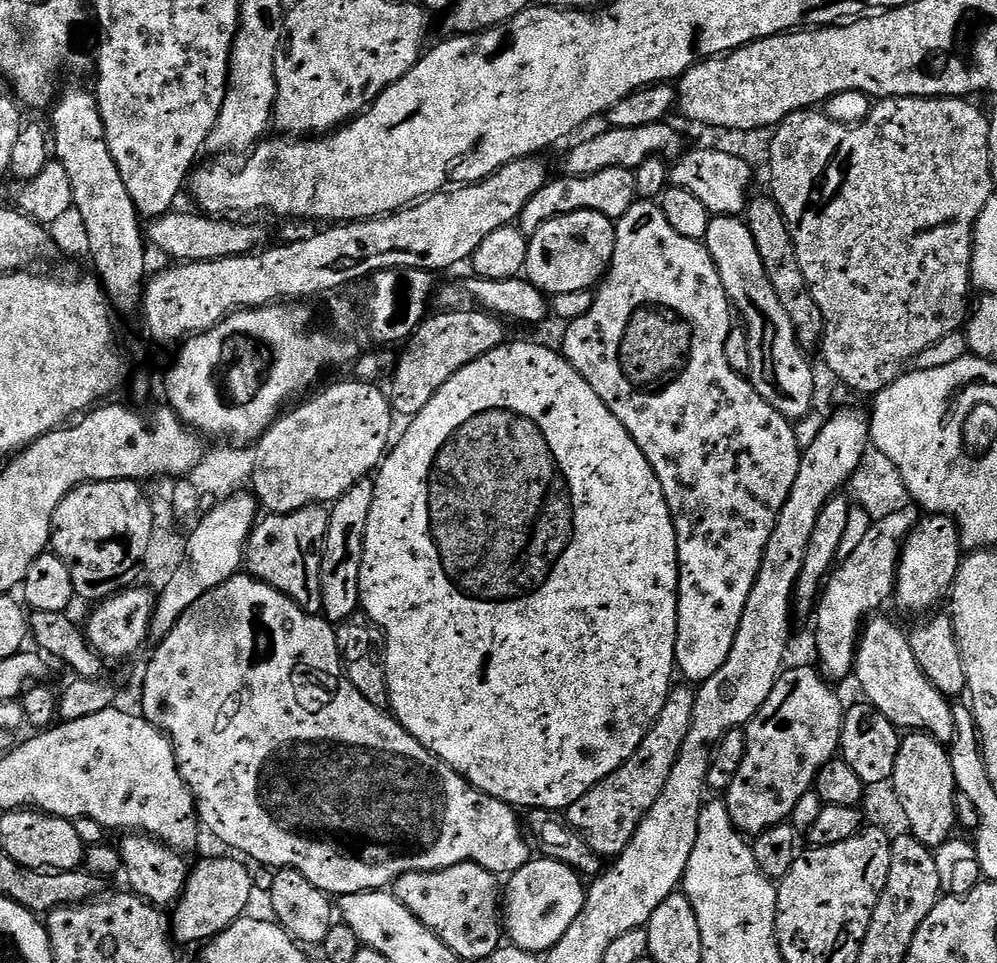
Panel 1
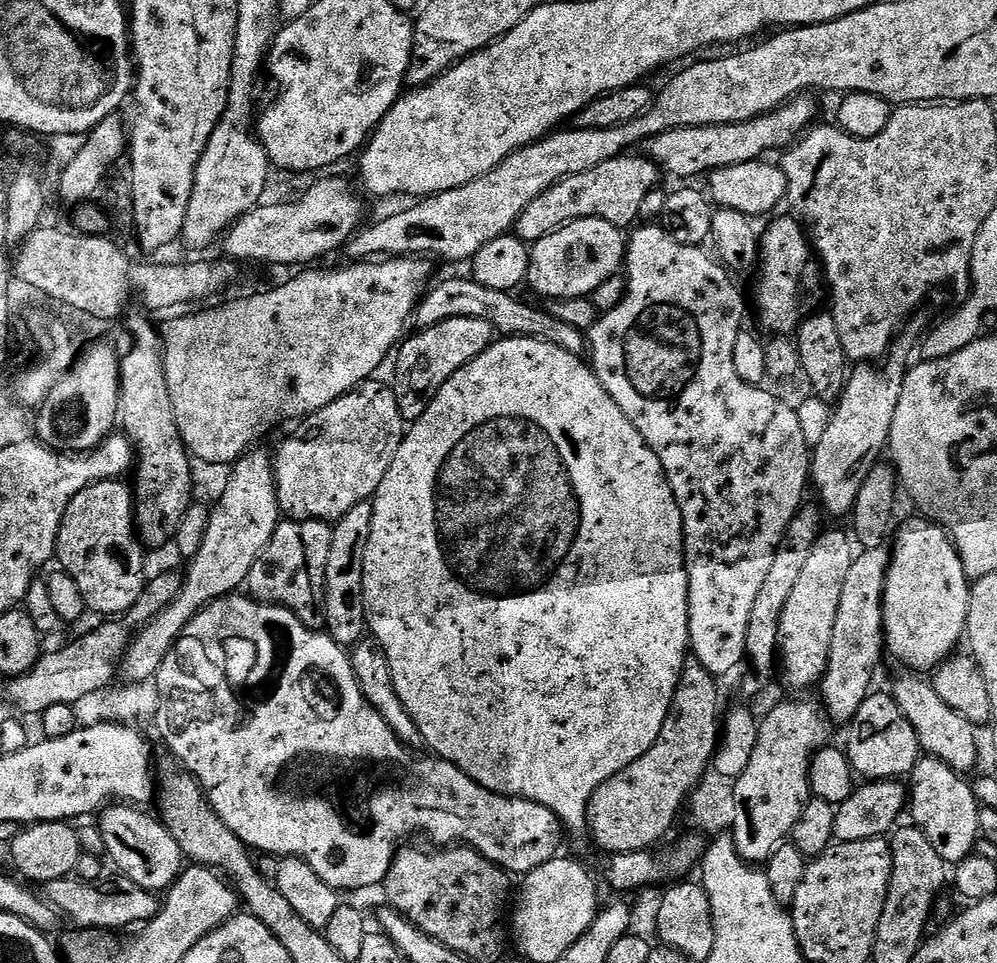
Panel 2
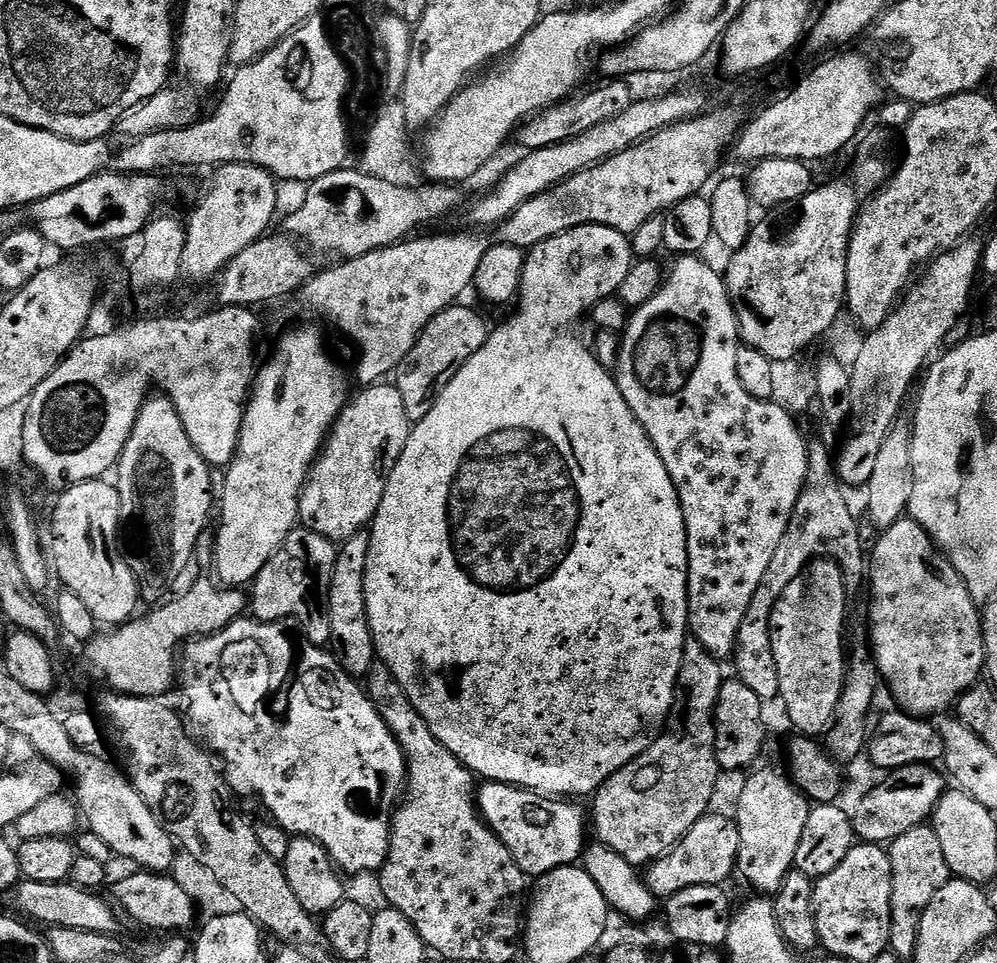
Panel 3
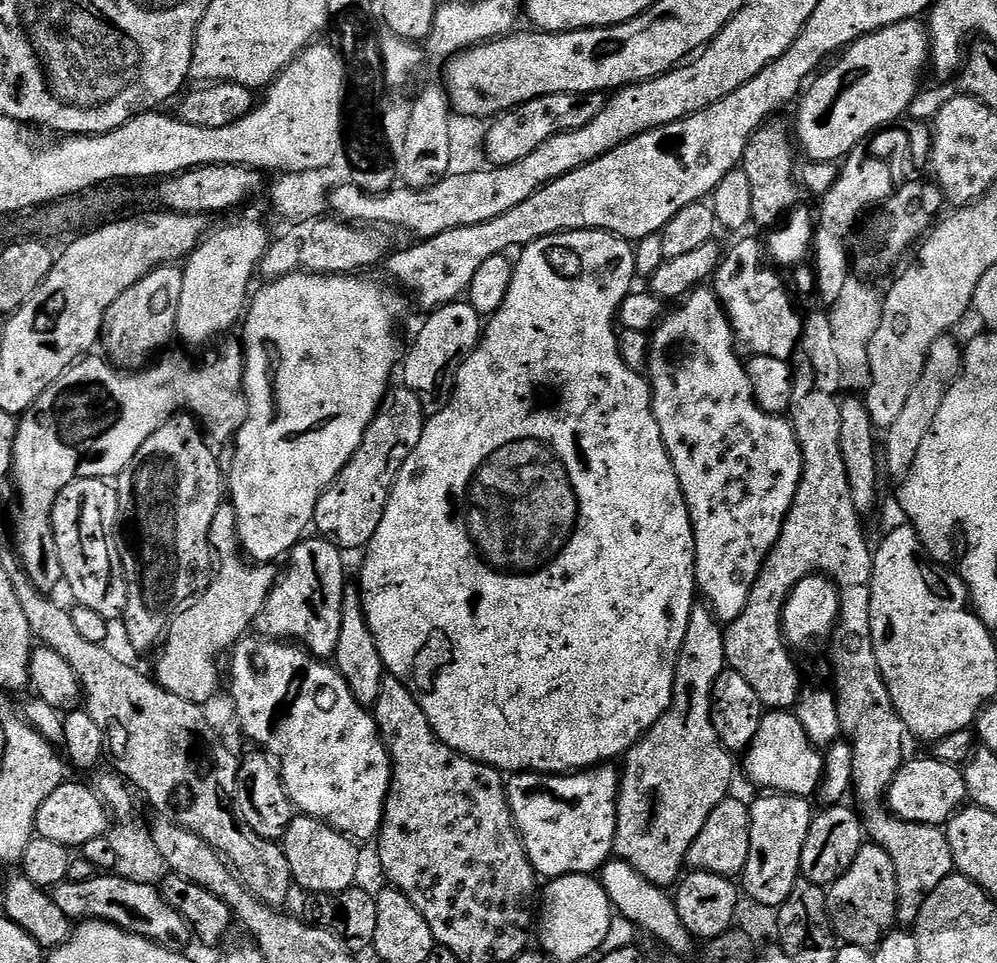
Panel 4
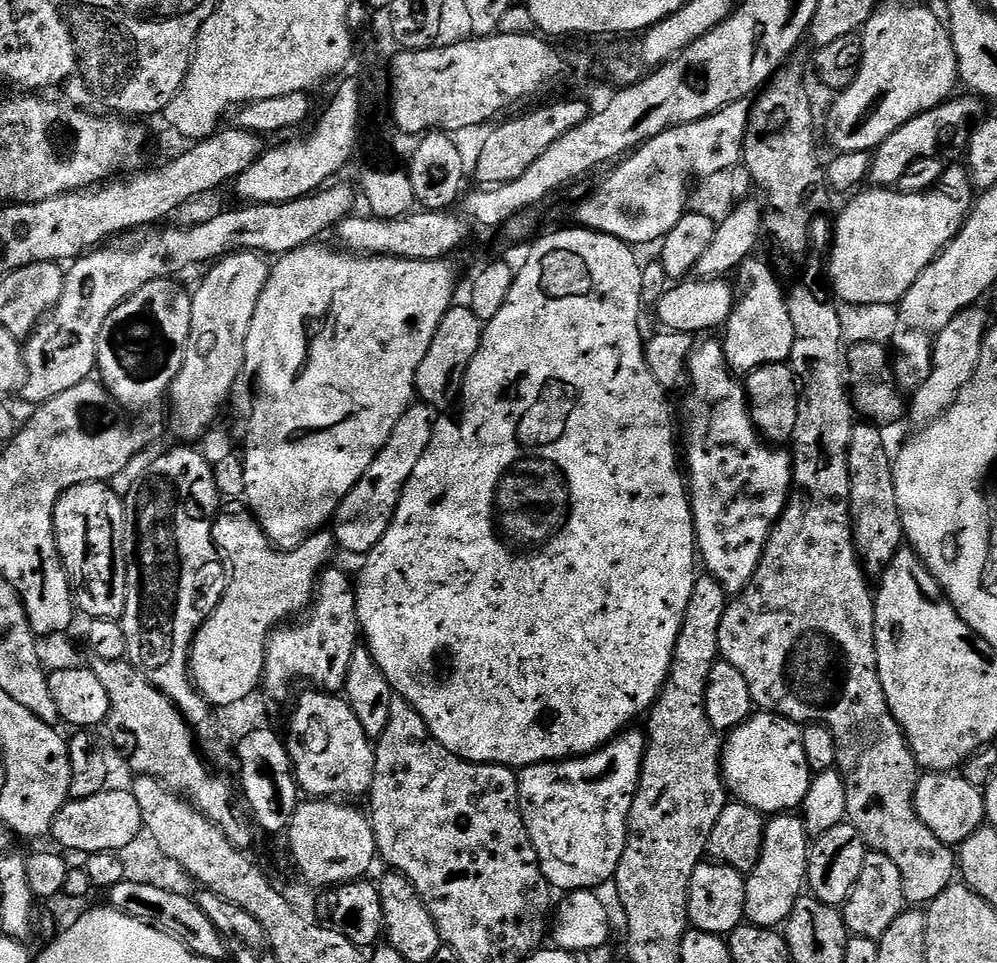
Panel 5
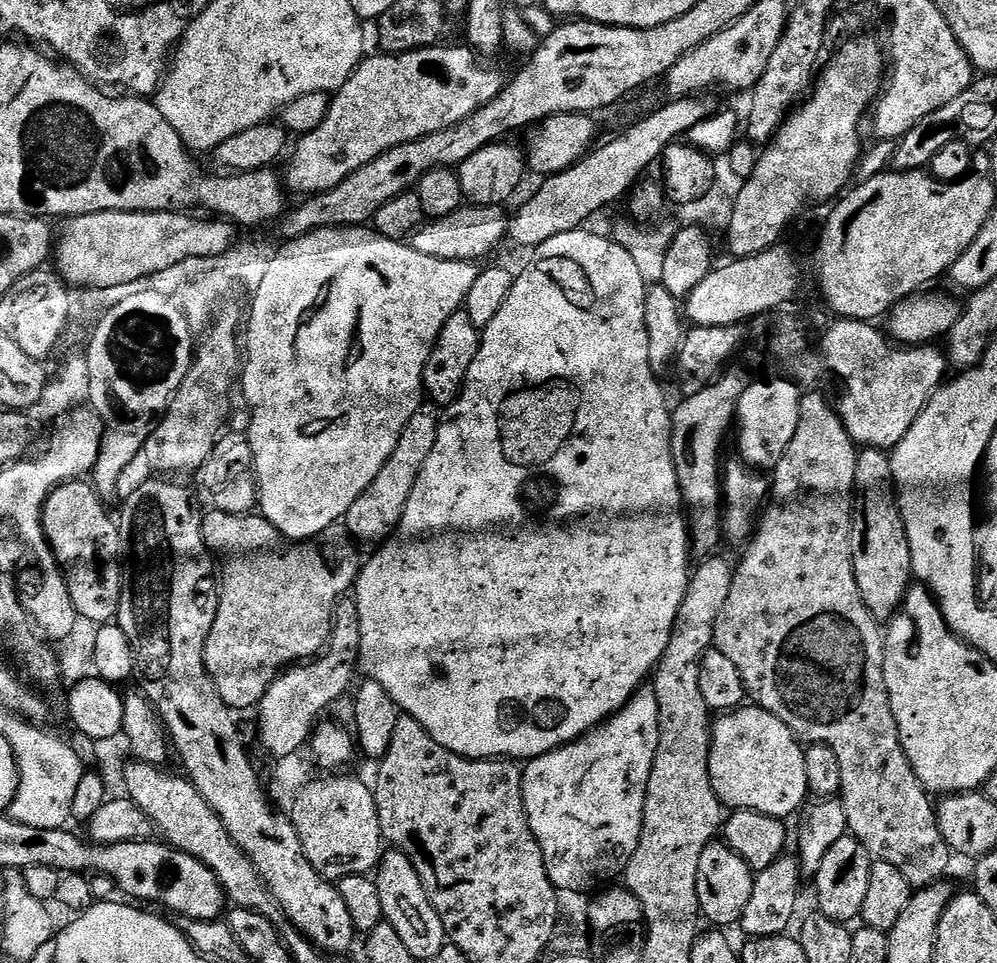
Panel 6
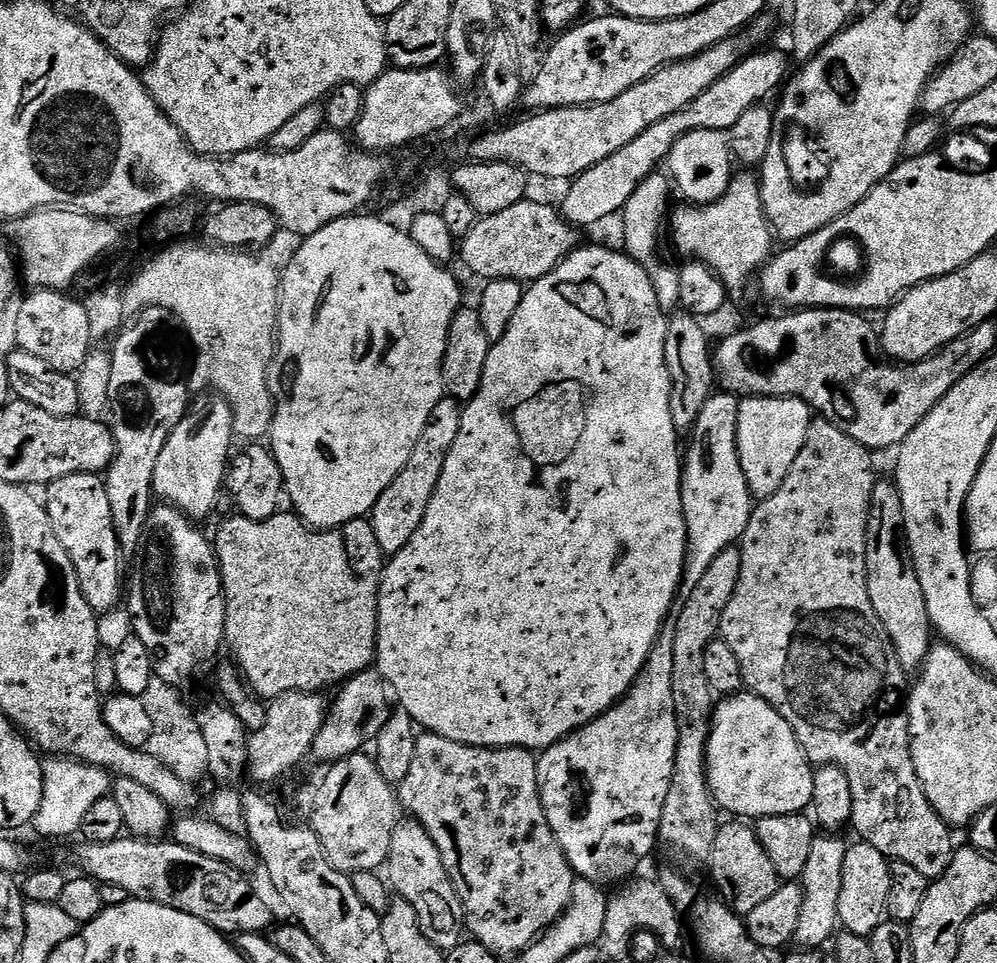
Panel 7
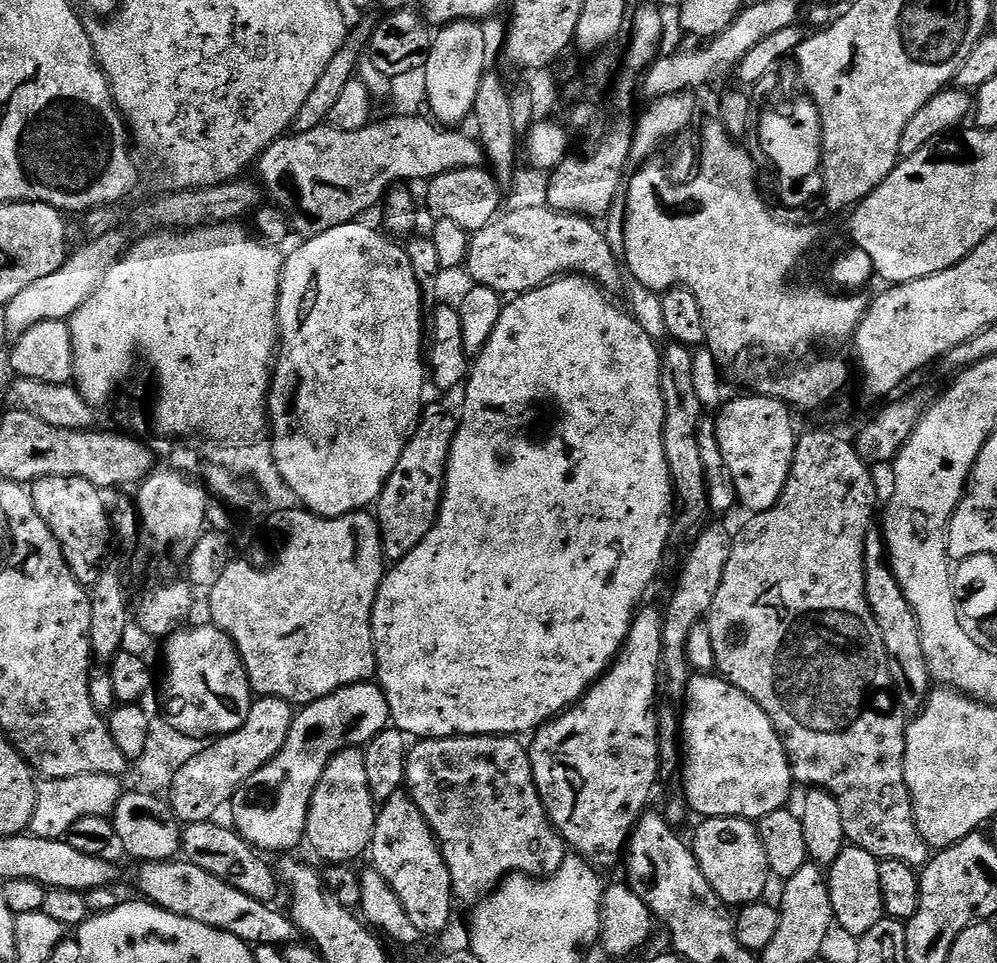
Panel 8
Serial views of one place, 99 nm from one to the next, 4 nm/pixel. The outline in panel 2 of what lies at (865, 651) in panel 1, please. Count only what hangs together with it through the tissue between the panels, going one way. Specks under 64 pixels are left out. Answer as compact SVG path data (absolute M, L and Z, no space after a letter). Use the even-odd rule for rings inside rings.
M904 674L893 688L890 695L896 700L902 714L914 728L920 740L920 747L933 760L940 760L955 772L969 774L980 760L980 744L976 741L977 729L962 714L958 714L932 689L927 679L916 674Z

